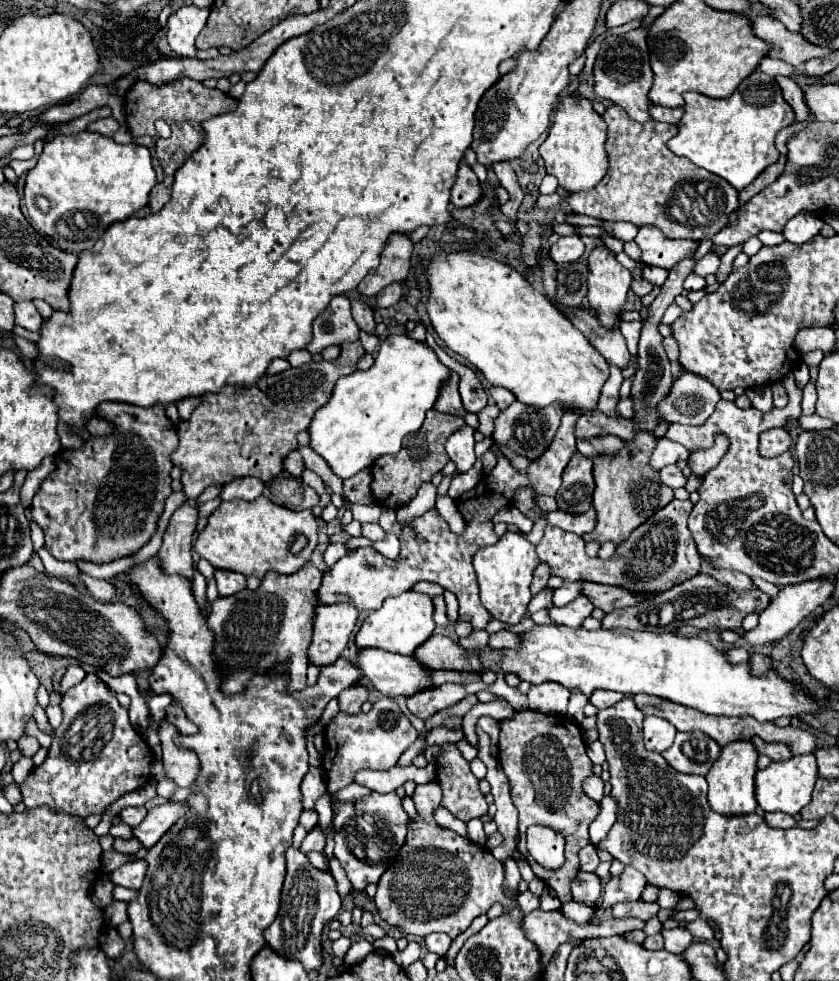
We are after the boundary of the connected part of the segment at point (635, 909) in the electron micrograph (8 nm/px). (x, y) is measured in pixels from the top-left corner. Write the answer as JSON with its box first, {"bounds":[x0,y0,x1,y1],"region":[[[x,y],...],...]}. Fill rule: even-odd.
{"bounds":[612,900,660,920],"region":[[[638,900],[638,902],[624,902],[624,904],[614,904],[612,906],[612,914],[614,916],[634,916],[634,918],[640,918],[640,920],[648,920],[652,916],[656,916],[660,910],[658,904],[654,902],[644,902],[644,900]]]}

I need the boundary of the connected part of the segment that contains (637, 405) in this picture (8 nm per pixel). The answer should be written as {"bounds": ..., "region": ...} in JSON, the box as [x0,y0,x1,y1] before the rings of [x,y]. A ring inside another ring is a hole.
{"bounds":[630,258,694,434],"region":[[[688,258],[684,262],[680,262],[676,268],[670,270],[660,294],[656,296],[656,300],[650,304],[648,308],[648,316],[644,318],[644,324],[642,324],[642,336],[640,336],[640,342],[638,342],[638,370],[634,374],[634,380],[632,380],[632,390],[630,390],[630,400],[634,404],[634,416],[632,416],[632,422],[634,422],[634,432],[650,432],[654,434],[656,426],[660,424],[660,418],[658,418],[658,412],[656,412],[656,406],[662,398],[666,398],[666,394],[670,394],[670,388],[672,388],[672,372],[670,372],[670,360],[662,348],[662,334],[658,332],[658,324],[664,316],[664,310],[674,302],[674,298],[678,294],[684,294],[684,288],[682,288],[682,282],[684,278],[692,272],[694,268],[694,258]]]}

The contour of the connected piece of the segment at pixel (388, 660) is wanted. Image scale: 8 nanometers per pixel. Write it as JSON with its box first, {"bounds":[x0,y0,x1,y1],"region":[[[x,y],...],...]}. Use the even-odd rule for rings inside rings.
{"bounds":[358,650,432,696],"region":[[[360,650],[358,668],[376,690],[386,696],[412,696],[418,690],[432,688],[428,670],[414,656],[392,654],[384,650]]]}

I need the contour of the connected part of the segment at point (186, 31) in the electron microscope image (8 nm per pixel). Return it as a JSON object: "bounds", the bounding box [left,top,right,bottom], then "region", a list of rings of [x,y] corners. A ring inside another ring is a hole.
{"bounds":[168,4,210,56],"region":[[[194,4],[182,6],[168,18],[168,44],[178,56],[196,56],[194,40],[206,26],[210,8],[198,8]]]}

